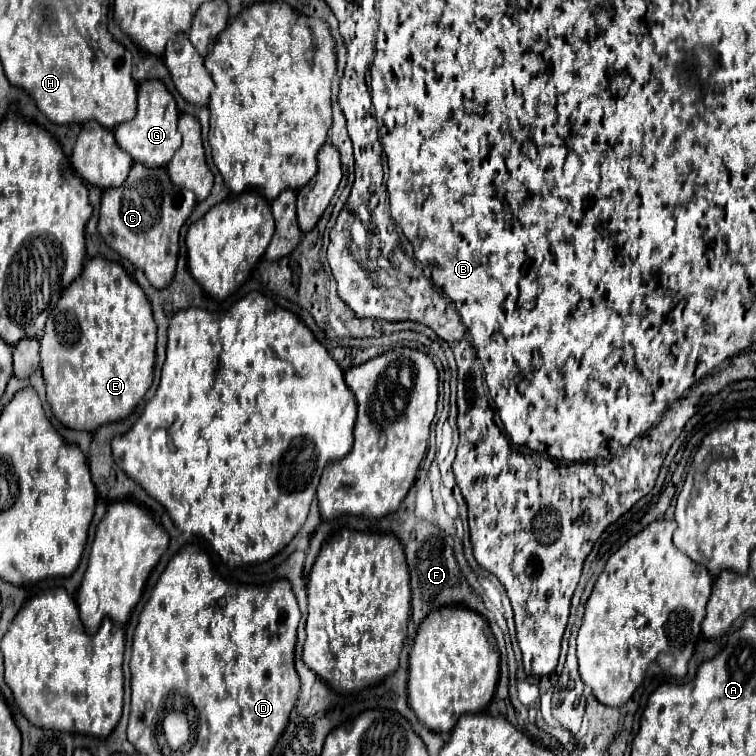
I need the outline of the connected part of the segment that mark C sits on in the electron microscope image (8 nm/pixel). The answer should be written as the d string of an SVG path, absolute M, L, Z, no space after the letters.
M135 163L123 187L103 191L99 233L109 247L139 267L153 287L163 289L175 275L179 231L189 219L195 203L195 193L183 187L175 187L169 181L165 169L151 169L143 163Z

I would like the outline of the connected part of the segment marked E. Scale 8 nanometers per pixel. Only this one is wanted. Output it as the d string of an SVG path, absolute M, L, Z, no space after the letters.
M101 257L89 259L79 279L75 279L75 283L63 291L41 337L41 371L47 385L47 403L51 405L51 411L59 423L67 429L93 433L105 423L115 423L129 417L153 383L157 343L155 331L151 305L147 303L143 289L127 277L123 267L117 263L107 263Z

